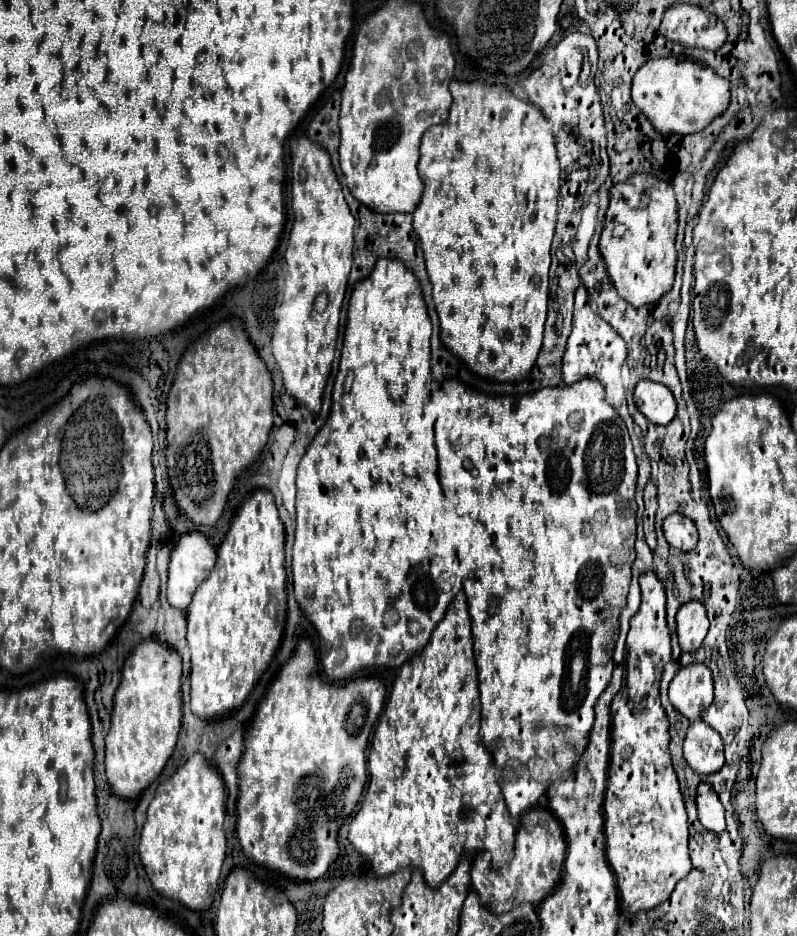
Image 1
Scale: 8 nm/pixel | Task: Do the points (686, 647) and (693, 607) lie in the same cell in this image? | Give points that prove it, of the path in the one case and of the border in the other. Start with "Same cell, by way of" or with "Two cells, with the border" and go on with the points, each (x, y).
Same cell, by way of (686, 637), (687, 619)

